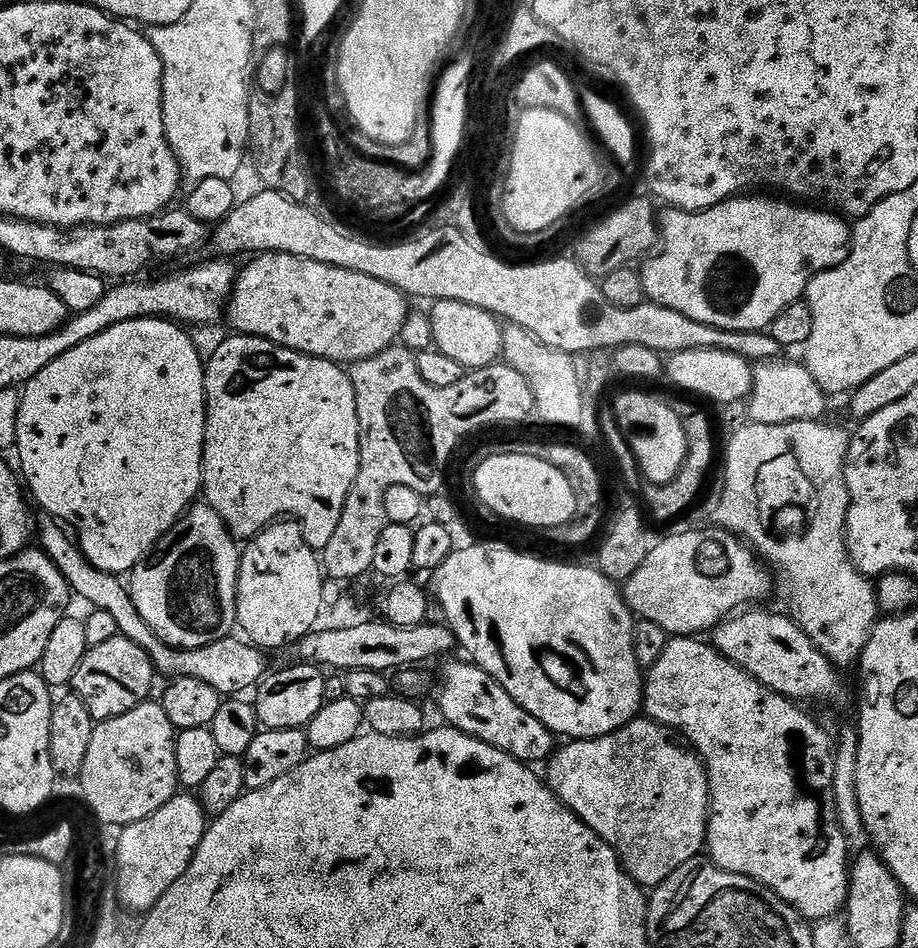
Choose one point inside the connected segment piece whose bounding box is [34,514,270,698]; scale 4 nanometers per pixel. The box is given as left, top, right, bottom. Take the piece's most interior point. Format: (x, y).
(230, 666)

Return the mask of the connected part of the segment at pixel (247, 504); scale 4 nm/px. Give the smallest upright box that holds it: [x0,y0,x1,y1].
[202,334,360,550]

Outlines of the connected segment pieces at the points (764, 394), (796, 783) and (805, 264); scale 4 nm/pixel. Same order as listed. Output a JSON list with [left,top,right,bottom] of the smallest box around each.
[[748,358,827,425],[643,636,850,922],[638,194,852,332]]

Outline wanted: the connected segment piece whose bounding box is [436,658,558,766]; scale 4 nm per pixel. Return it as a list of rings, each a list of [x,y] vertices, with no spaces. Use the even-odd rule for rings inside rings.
[[[464,660],[443,661],[440,668],[440,689],[436,692],[436,704],[444,715],[443,723],[450,728],[457,728],[462,734],[486,742],[516,760],[529,766],[543,765],[558,747],[555,735],[534,714],[526,714],[510,694],[497,680],[490,678],[486,670]]]

